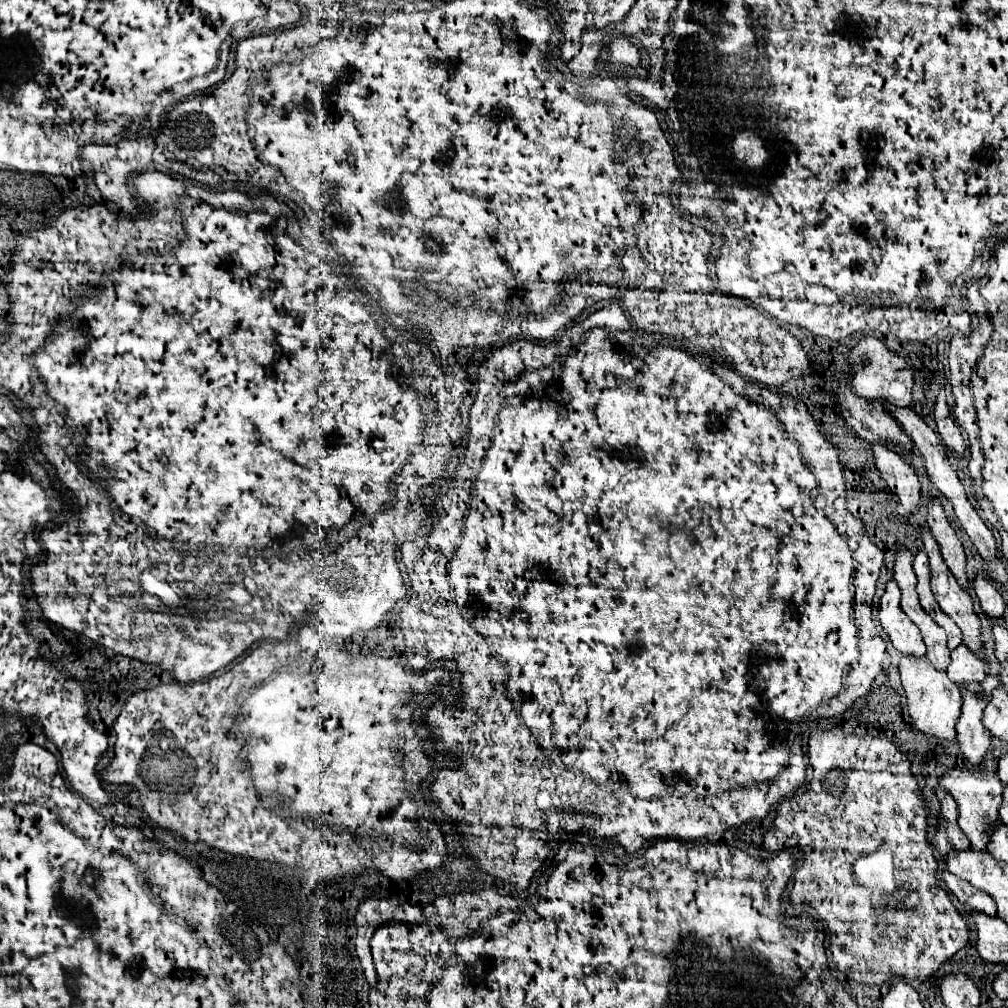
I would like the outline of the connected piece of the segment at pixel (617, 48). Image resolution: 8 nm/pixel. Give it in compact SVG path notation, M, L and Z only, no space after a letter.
M617 38L609 46L609 52L611 52L613 60L617 60L621 64L627 64L629 68L635 68L639 64L639 50L625 38Z

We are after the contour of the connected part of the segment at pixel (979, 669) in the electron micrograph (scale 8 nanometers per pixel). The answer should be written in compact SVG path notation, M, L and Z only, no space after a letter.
M957 646L951 652L951 666L947 668L947 674L951 678L953 684L967 688L971 692L983 694L983 686L981 682L985 680L985 664L981 664L981 660L977 660L977 656L967 648L967 646Z

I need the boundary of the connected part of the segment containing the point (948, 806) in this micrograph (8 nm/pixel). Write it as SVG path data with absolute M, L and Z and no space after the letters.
M937 788L935 794L941 802L941 810L937 814L937 834L931 844L941 854L941 858L947 860L951 852L967 850L969 838L961 832L957 824L957 802L949 796L949 792L945 792L945 788Z

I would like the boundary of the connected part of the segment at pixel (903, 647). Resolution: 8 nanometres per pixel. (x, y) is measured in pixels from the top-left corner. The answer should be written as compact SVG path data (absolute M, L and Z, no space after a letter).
M895 580L887 582L887 590L881 598L881 608L879 608L879 618L881 624L891 640L891 644L895 646L895 650L899 650L905 656L925 656L925 644L921 640L919 628L907 618L907 614L901 610L899 604L901 592Z

